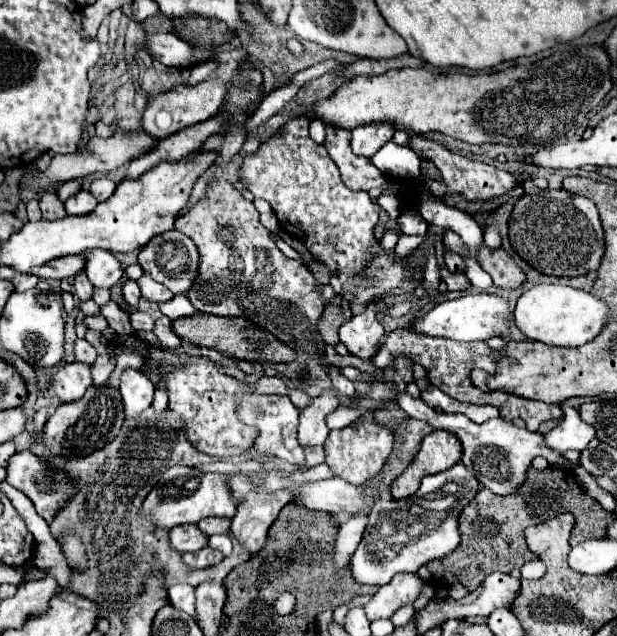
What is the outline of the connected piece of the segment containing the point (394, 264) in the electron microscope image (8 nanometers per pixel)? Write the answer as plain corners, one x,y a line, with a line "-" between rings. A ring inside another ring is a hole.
304,115
286,121
282,131
266,139
256,153
246,155
240,165
240,181
246,183
254,197
270,203
280,223
304,241
316,261
326,265
334,275
338,273
338,283
332,283
332,287
346,301
368,305
374,297
380,299
392,289
404,287
410,279
422,281
424,271
420,263
412,257
396,259
394,249
386,251
374,239
378,205
368,193
352,191
342,183
324,147
310,139
308,123
-
296,157
300,157
300,167
296,167

